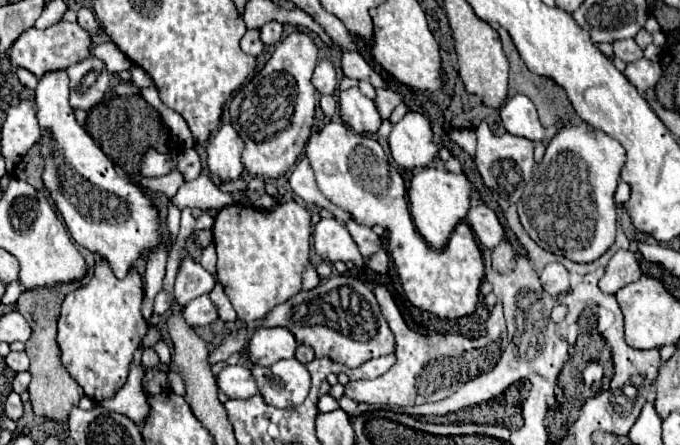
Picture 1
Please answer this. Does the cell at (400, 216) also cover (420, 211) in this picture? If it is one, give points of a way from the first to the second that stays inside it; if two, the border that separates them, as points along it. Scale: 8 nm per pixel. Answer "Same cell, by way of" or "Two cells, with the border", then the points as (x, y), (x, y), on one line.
Two cells, with the border (407, 188), (408, 207), (411, 211), (411, 218), (419, 234), (434, 249)

